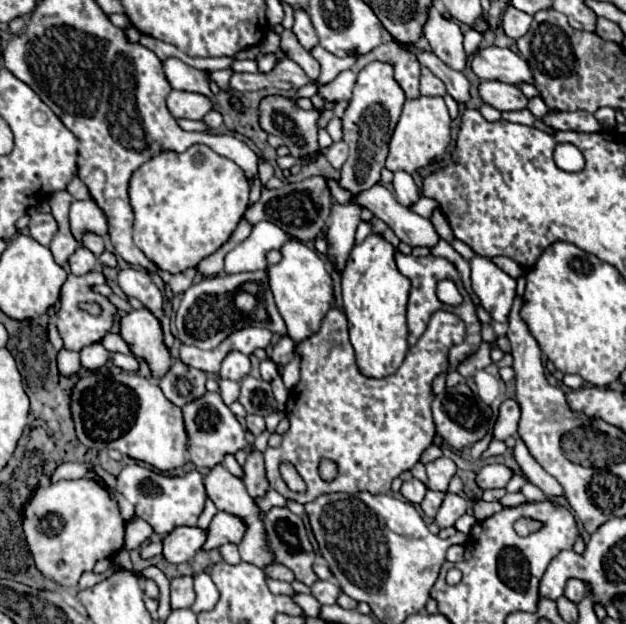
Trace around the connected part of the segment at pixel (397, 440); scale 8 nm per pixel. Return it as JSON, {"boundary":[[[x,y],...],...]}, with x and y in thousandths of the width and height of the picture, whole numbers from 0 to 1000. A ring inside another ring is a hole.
{"boundary":[[[532,492],[519,505],[513,527],[474,553],[474,569],[481,572],[481,607],[462,627],[462,643],[455,649],[465,684],[452,697],[452,710],[442,720],[423,723],[423,748],[427,748],[430,777],[452,796],[468,800],[484,809],[506,800],[510,793],[535,790],[535,787],[548,787],[548,790],[589,787],[596,793],[625,790],[625,771],[637,764],[644,755],[653,755],[669,739],[673,726],[692,710],[695,681],[688,668],[688,643],[692,643],[688,611],[701,598],[714,595],[717,559],[740,546],[743,546],[743,518],[736,518],[736,511],[727,502],[695,498],[685,511],[682,530],[673,537],[669,550],[653,559],[653,569],[647,572],[647,582],[637,588],[634,598],[621,601],[621,607],[583,607],[583,601],[570,595],[570,585],[564,575],[564,556],[554,537],[551,502]],[[516,732],[542,745],[542,761],[529,774],[516,771],[506,758],[506,745]],[[446,739],[462,739],[474,748],[481,764],[490,771],[490,790],[481,793],[481,790],[468,790],[458,784],[446,758]]]}

